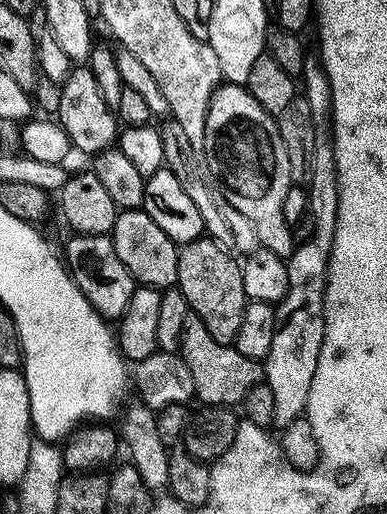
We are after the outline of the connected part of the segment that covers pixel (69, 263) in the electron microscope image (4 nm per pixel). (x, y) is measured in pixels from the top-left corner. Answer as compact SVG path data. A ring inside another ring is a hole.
M76 234L71 238L75 239L68 241L67 255L65 254L65 263L71 278L98 315L108 321L122 320L123 314L129 309L129 301L137 290L137 280L125 265L125 261L117 257L117 249L113 245L111 235Z

